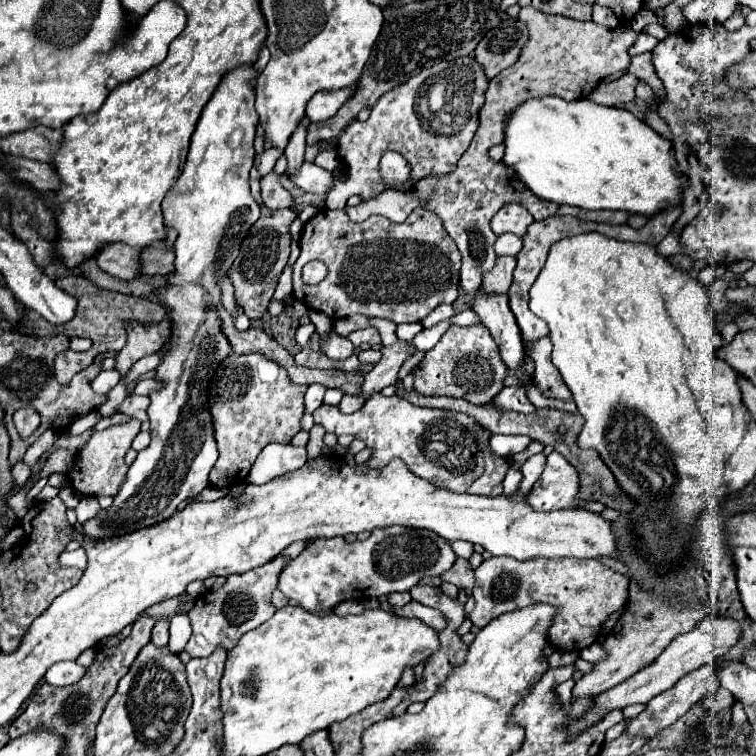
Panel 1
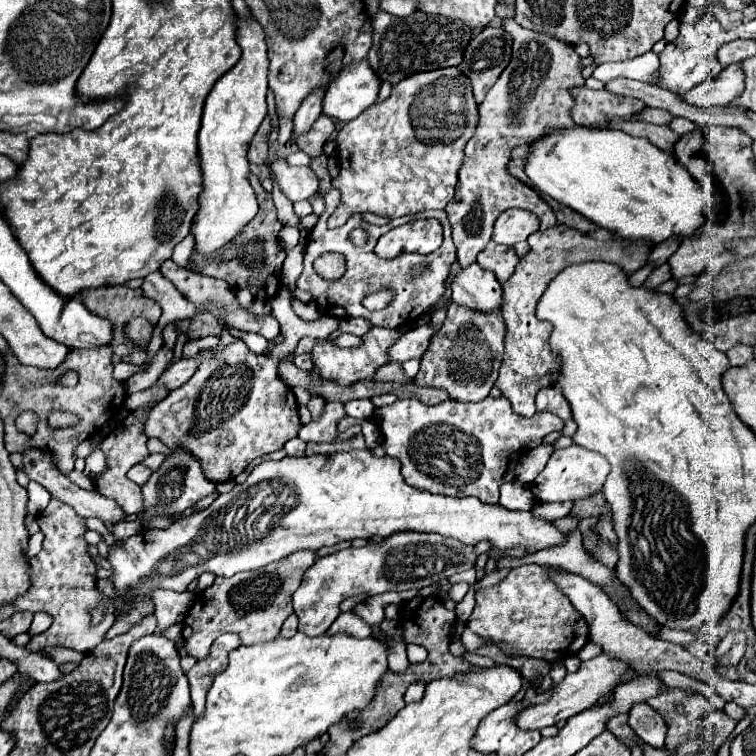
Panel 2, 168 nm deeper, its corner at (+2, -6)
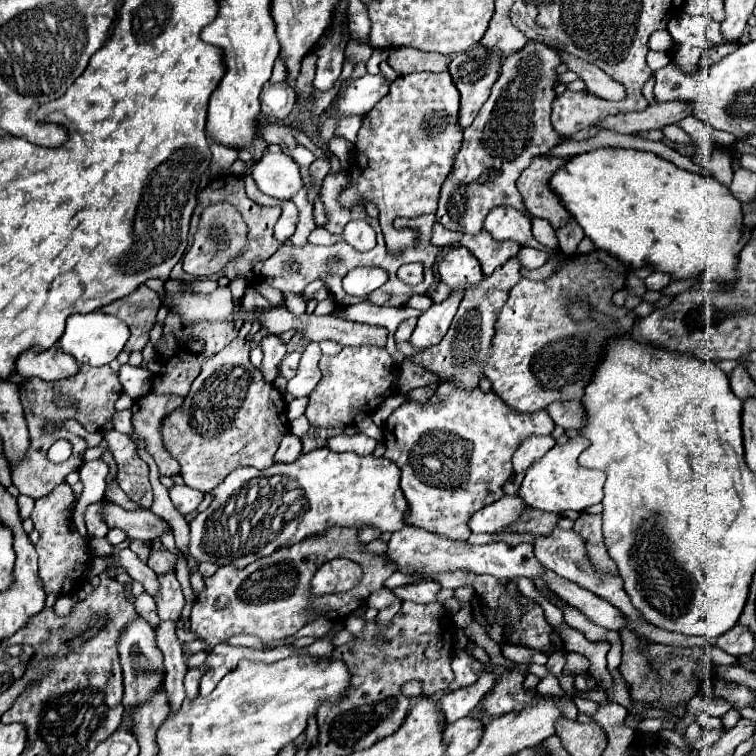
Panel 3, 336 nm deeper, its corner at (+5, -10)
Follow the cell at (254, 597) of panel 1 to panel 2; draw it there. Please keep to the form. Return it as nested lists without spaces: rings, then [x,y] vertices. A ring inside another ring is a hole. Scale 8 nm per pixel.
[[[295,551],[293,555],[269,563],[257,571],[243,571],[233,577],[215,577],[215,583],[205,591],[199,591],[193,607],[183,621],[183,639],[187,651],[195,659],[205,659],[217,635],[237,633],[243,645],[267,643],[281,631],[283,621],[293,613],[291,597],[299,587],[305,569],[317,559],[315,551]]]

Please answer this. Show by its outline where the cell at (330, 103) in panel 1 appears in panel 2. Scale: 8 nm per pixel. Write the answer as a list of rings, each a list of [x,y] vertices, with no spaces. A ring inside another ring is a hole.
[[[365,59],[353,63],[333,79],[323,101],[323,115],[337,121],[351,121],[369,109],[379,95],[381,79],[373,75],[373,69]]]

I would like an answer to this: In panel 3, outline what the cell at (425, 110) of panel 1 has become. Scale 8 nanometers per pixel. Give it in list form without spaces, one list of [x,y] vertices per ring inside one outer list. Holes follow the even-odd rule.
[[[448,71],[442,73],[410,73],[400,75],[388,95],[362,117],[362,127],[354,145],[354,163],[350,163],[350,183],[342,189],[338,203],[342,207],[374,203],[380,211],[380,225],[392,225],[396,217],[418,217],[424,213],[436,213],[440,189],[446,177],[452,173],[456,153],[462,147],[464,129],[460,127],[460,93],[452,83]]]

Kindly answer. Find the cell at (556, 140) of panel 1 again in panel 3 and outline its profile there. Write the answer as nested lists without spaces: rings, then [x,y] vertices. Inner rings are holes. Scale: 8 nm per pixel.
[[[598,147],[592,149],[588,153],[580,153],[568,159],[566,167],[558,167],[554,171],[554,175],[550,177],[550,189],[558,195],[558,199],[564,203],[564,207],[570,211],[570,215],[578,221],[578,225],[584,229],[584,233],[594,241],[596,249],[608,251],[610,255],[614,255],[618,261],[626,263],[632,269],[644,267],[644,265],[652,265],[656,271],[664,271],[674,275],[676,279],[696,279],[698,275],[702,275],[702,281],[710,281],[710,279],[726,279],[726,275],[734,273],[734,263],[738,261],[738,251],[748,243],[750,239],[750,229],[746,229],[746,225],[742,223],[742,205],[738,203],[738,199],[730,193],[730,189],[726,185],[720,185],[714,177],[704,177],[698,173],[690,173],[686,169],[676,167],[674,163],[654,155],[654,153],[646,153],[646,151],[638,151],[638,149],[622,149],[622,147]]]

